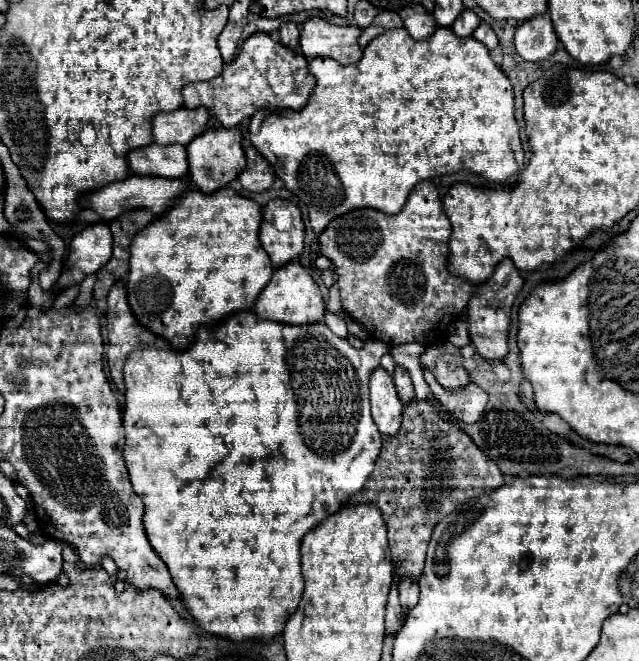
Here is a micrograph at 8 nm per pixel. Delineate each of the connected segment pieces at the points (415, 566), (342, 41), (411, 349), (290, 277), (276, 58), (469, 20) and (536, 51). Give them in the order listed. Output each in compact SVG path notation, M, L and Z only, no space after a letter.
M412 400L404 406L400 432L382 436L380 458L362 490L346 500L350 504L376 504L386 520L388 540L392 550L394 580L420 580L426 560L430 534L442 518L454 512L460 504L504 484L502 472L454 422L446 420L434 402Z
M312 16L302 24L302 32L300 32L300 52L312 60L318 56L326 56L332 58L340 64L356 64L362 58L362 50L358 46L358 36L360 36L360 28L358 26L336 26L320 16Z
M410 342L410 344L400 344L400 346L392 346L390 348L390 354L394 356L396 364L404 366L410 376L412 376L412 382L414 382L414 388L416 388L416 396L420 400L426 400L426 398L432 398L432 392L424 380L424 370L418 362L418 356L426 350L426 346L422 342Z
M292 260L280 268L276 268L272 274L272 280L260 292L260 298L254 304L254 312L260 318L288 322L288 324L310 324L310 322L322 320L324 310L326 310L326 304L322 300L322 292L318 288L318 284L314 282L314 278L306 272L306 268L298 260Z
M256 32L244 40L238 56L224 66L220 76L208 82L186 84L182 88L182 104L186 108L204 106L226 128L240 124L240 120L250 118L260 108L300 110L306 106L314 86L316 78L310 74L308 60L302 54L288 50L288 46L280 42L274 42L264 32Z
M464 8L462 14L460 14L460 18L456 18L456 22L452 24L452 30L454 30L454 34L458 34L458 36L464 38L464 36L470 36L474 32L474 28L478 26L478 22L480 22L480 18L470 8Z
M550 12L538 14L516 26L514 34L516 52L528 62L540 62L556 52L558 36L552 28Z

